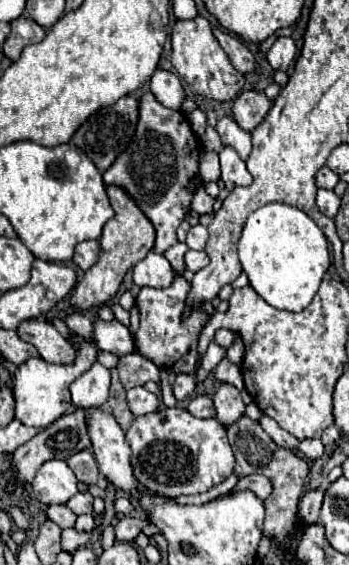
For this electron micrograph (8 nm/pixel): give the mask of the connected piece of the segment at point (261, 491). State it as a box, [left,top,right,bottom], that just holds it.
[232,474,272,500]

